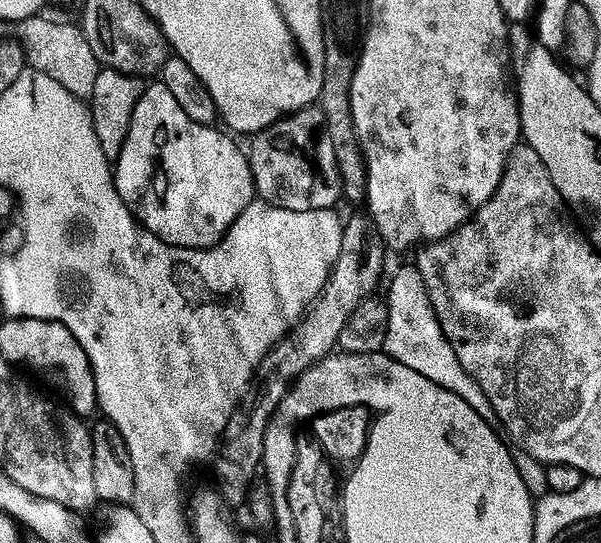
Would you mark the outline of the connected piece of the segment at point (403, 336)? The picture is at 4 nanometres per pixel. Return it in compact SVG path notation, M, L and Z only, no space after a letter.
M415 264L404 265L392 277L392 286L388 289L386 296L388 307L388 324L384 330L383 352L389 357L398 359L398 363L406 363L406 367L411 367L418 371L418 375L426 375L438 387L446 387L446 391L454 391L454 395L462 395L478 415L491 418L493 411L482 387L466 375L462 363L454 355L446 335L436 318L434 307L430 303L430 295L422 283L422 275L417 271Z

